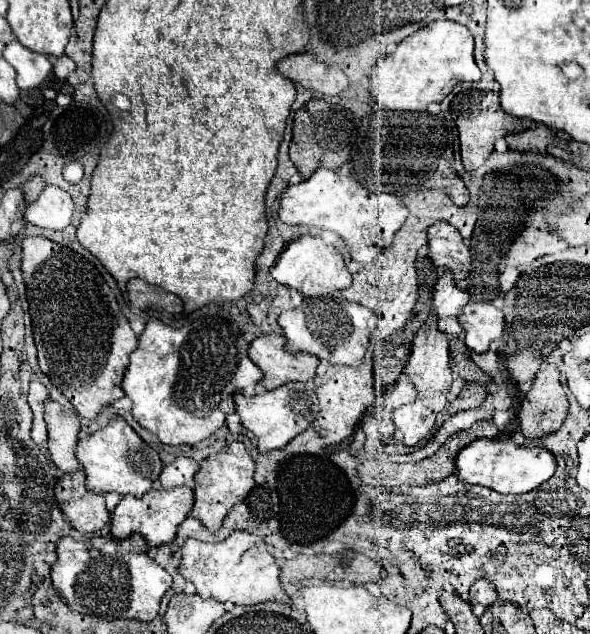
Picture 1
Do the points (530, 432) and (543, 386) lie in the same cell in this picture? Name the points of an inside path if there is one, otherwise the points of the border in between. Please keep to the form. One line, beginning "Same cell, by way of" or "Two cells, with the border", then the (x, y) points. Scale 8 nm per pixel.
Same cell, by way of (533, 409)

